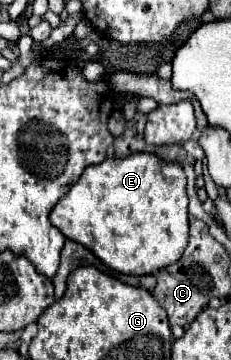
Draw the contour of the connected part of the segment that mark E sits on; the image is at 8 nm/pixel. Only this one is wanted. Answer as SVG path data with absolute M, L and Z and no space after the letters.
M137 152L129 158L107 158L97 166L83 170L81 178L51 210L51 224L73 242L89 248L105 266L121 274L157 274L161 268L177 262L189 238L185 172L175 162L165 162L153 154Z

